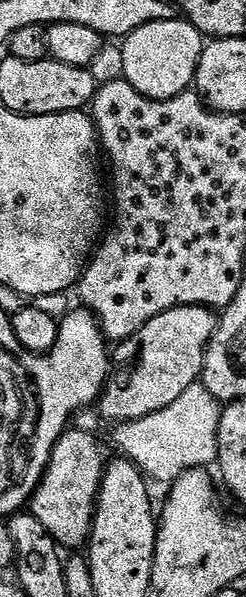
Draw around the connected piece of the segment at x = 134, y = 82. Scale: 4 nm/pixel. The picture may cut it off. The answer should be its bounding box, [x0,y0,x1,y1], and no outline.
[120,19,204,101]

